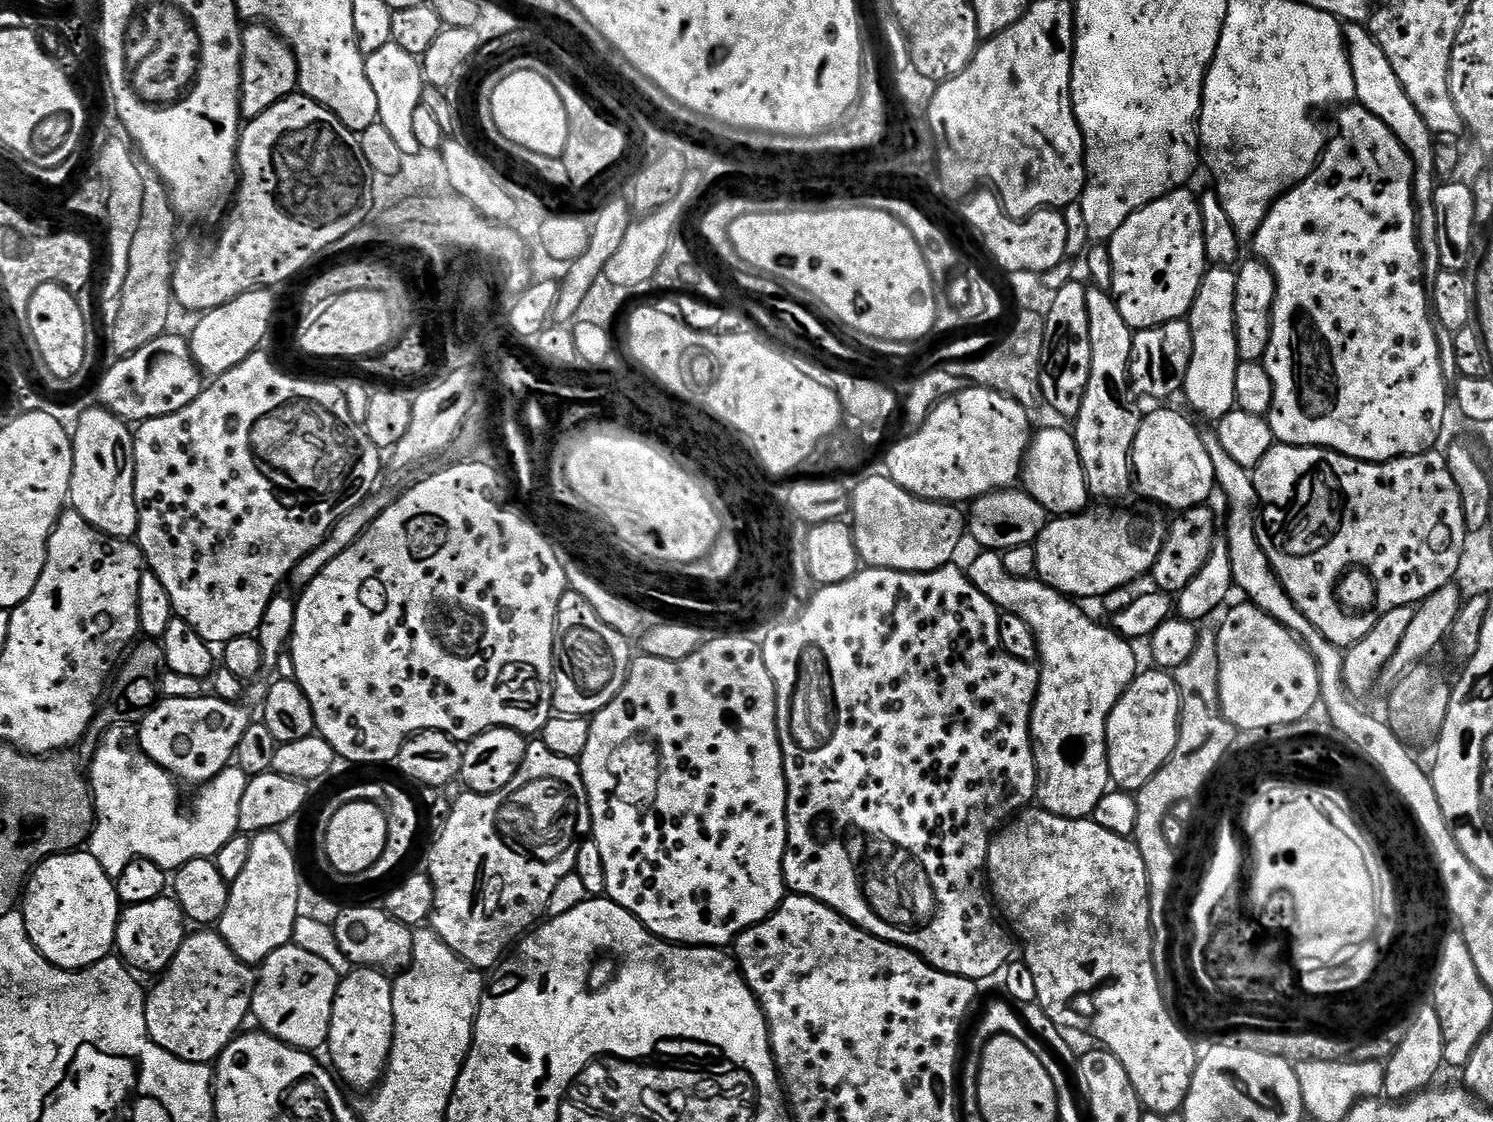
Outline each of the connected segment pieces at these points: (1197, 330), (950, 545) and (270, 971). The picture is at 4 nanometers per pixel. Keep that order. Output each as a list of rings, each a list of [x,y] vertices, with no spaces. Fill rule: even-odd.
[[[1212,266],[1205,271],[1198,294],[1192,303],[1192,310],[1186,319],[1192,328],[1192,357],[1190,370],[1186,370],[1183,399],[1188,399],[1188,404],[1196,412],[1209,416],[1212,422],[1219,422],[1226,414],[1236,408],[1236,395],[1234,394],[1234,374],[1242,363],[1238,354],[1236,341],[1236,319],[1234,318],[1234,290],[1236,289],[1236,272],[1228,266]]]
[[[887,475],[868,476],[850,492],[850,527],[861,561],[870,568],[889,568],[899,572],[933,572],[953,563],[960,539],[966,536],[966,516],[959,507],[947,502],[921,500],[898,486]]]
[[[287,944],[270,954],[259,969],[256,989],[252,991],[251,1015],[254,1020],[256,1016],[260,1023],[257,1025],[269,1036],[301,1052],[315,1053],[316,1048],[323,1049],[328,1042],[337,983],[338,973],[330,966],[330,962],[318,958],[318,954],[310,954],[310,950],[302,950],[297,944]]]

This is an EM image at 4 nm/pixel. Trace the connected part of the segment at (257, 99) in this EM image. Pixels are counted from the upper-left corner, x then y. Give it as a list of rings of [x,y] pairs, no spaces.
[[[248,27],[242,32],[240,57],[240,114],[245,121],[258,118],[258,114],[270,110],[270,106],[293,95],[298,88],[296,57],[291,48],[267,27]]]

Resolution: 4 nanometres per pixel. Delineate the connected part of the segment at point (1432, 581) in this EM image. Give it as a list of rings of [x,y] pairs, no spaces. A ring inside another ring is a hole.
[[[1276,442],[1266,454],[1266,458],[1262,458],[1262,462],[1258,462],[1258,466],[1252,472],[1252,481],[1258,490],[1260,499],[1258,542],[1266,554],[1266,558],[1270,558],[1270,566],[1274,566],[1274,570],[1278,574],[1286,594],[1290,594],[1294,606],[1298,606],[1298,610],[1302,610],[1302,614],[1306,614],[1306,618],[1310,618],[1310,622],[1314,622],[1314,626],[1318,626],[1320,633],[1330,643],[1337,644],[1342,650],[1347,650],[1353,644],[1364,640],[1366,634],[1370,634],[1374,630],[1380,617],[1390,614],[1390,610],[1418,606],[1426,598],[1430,598],[1430,594],[1442,590],[1442,586],[1451,584],[1456,579],[1458,562],[1461,561],[1463,544],[1466,542],[1469,531],[1462,514],[1462,494],[1454,482],[1454,474],[1450,474],[1448,458],[1443,451],[1433,450],[1417,456],[1400,456],[1397,460],[1387,460],[1384,464],[1371,464],[1365,460],[1355,460],[1349,456],[1343,456],[1341,452],[1332,452],[1329,448],[1299,448]],[[1352,574],[1362,574],[1372,584],[1372,602],[1362,608],[1348,606],[1342,600],[1342,584]]]

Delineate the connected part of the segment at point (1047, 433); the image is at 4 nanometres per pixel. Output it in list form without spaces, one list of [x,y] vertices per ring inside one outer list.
[[[1044,428],[1033,435],[1022,469],[1022,488],[1056,518],[1075,516],[1089,507],[1090,493],[1086,474],[1078,454],[1075,435],[1071,431]]]

